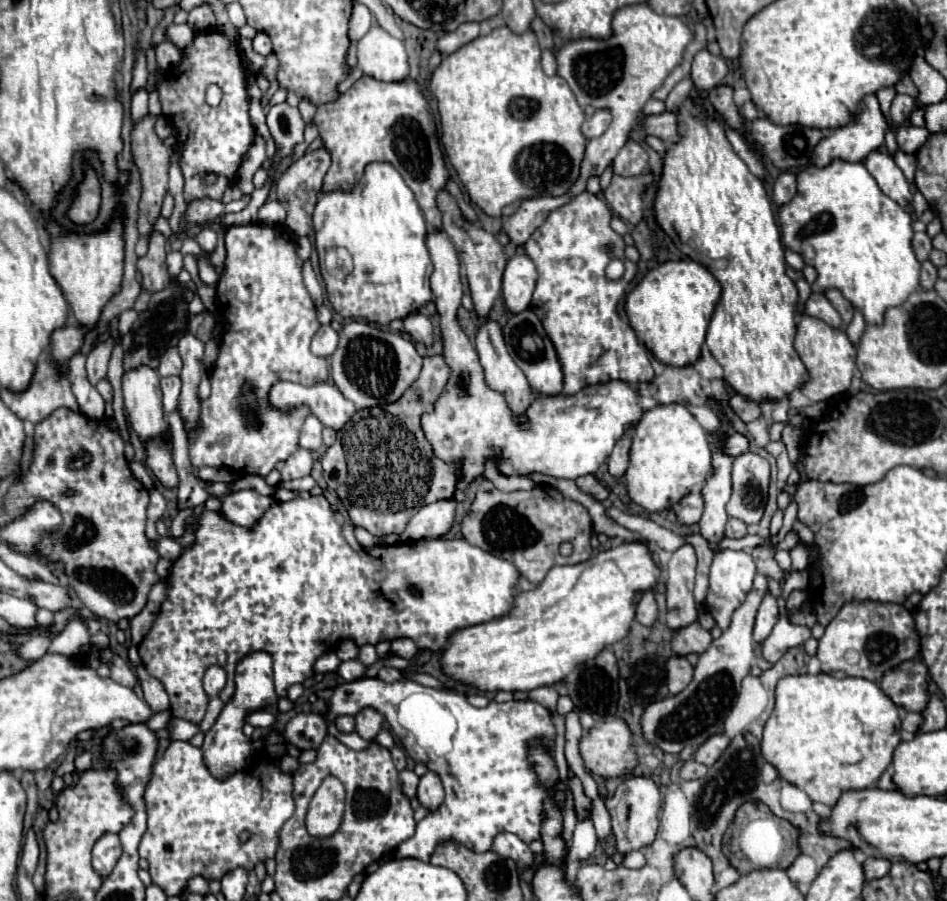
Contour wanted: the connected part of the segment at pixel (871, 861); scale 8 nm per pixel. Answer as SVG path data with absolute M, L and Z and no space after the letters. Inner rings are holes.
M869 856L863 866L865 866L865 876L867 876L867 880L883 878L883 876L887 876L889 870L891 870L891 862L889 862L889 860L885 860L885 858L873 858L873 856Z

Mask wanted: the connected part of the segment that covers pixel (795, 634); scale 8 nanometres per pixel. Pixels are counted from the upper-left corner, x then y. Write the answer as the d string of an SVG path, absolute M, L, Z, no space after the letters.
M783 614L777 626L773 628L771 636L763 644L763 658L767 662L777 662L789 648L799 646L809 638L811 638L811 630L807 626L795 626Z

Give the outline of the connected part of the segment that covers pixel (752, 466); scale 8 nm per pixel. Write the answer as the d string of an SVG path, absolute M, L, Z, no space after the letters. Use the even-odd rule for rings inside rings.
M753 452L737 456L733 462L733 496L727 504L729 516L739 518L745 524L759 524L767 504L767 488L769 488L769 462Z

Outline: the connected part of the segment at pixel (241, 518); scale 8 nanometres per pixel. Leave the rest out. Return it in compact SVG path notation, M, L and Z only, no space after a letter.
M239 490L235 494L229 494L223 498L221 514L229 518L229 522L241 526L241 528L253 528L261 514L273 504L273 498L261 496L255 490Z

